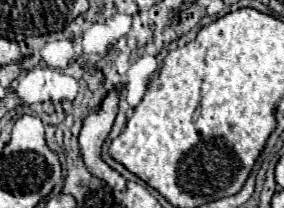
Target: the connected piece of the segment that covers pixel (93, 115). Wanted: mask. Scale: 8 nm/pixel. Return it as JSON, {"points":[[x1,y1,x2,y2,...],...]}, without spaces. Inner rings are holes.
{"points":[[110,92,106,100,100,104,100,108,96,108,96,112,90,112,90,116,84,120,80,132,80,150,84,162,88,164,94,176,100,176,104,182,112,184,112,188,124,188,126,180,116,170,112,170,100,156,102,144,110,134,116,112,118,112,118,92]]}

